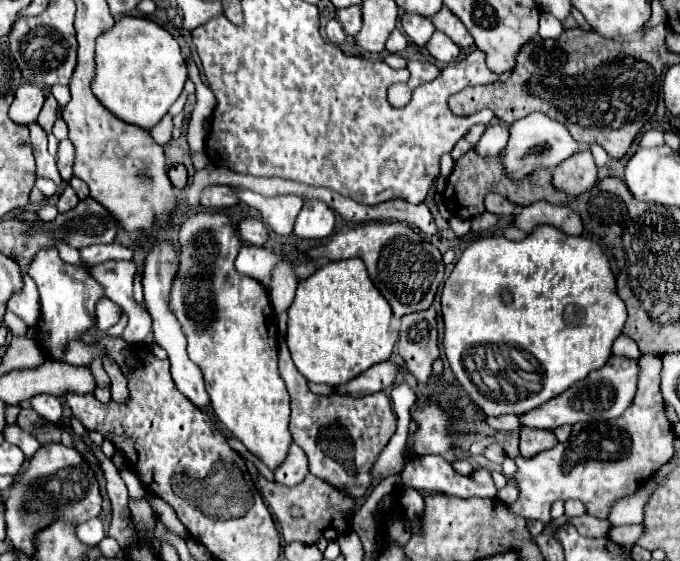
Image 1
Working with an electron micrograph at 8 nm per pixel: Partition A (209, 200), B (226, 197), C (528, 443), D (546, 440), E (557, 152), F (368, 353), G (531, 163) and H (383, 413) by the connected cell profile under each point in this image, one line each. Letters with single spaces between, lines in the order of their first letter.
A B
C D
E G
F
H

